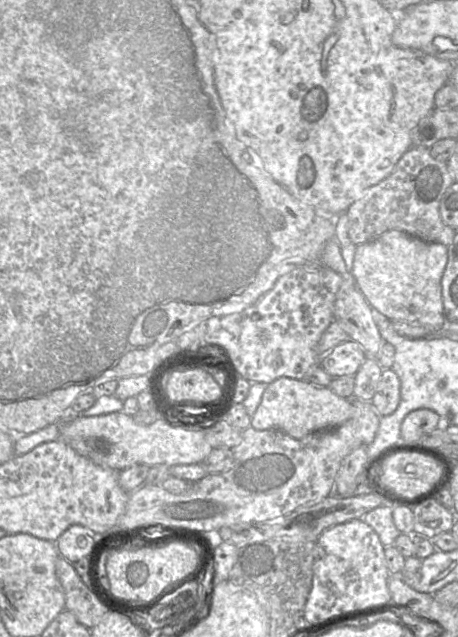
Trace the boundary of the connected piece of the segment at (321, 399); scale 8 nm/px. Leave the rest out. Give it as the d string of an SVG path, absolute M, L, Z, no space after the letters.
M280 377L267 385L261 402L251 417L250 426L256 430L280 430L295 439L301 439L313 432L340 426L353 415L352 399L336 395L329 387Z

